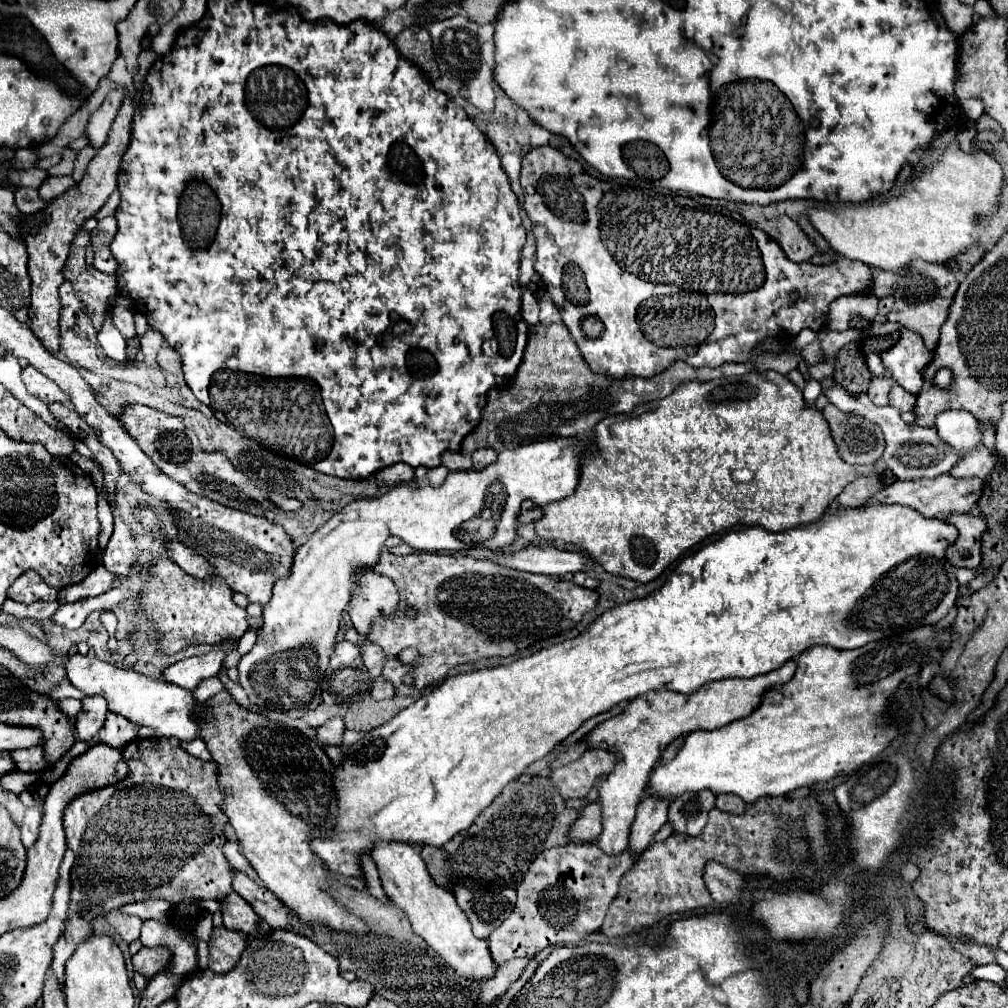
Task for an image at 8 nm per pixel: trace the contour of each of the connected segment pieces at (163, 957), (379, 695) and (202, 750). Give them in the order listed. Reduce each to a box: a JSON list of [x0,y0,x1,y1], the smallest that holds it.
[[134,947,172,981],[370,675,394,701],[182,739,212,761]]

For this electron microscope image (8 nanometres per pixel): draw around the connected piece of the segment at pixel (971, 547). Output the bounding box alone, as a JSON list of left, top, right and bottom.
[946,513,988,569]

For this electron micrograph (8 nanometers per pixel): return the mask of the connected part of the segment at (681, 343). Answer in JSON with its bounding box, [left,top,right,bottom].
[520,147,872,377]

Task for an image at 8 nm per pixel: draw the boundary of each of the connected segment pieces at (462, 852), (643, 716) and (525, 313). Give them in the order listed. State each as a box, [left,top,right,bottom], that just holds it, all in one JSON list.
[[422,777,578,891],[584,661,796,855],[522,289,538,325]]

